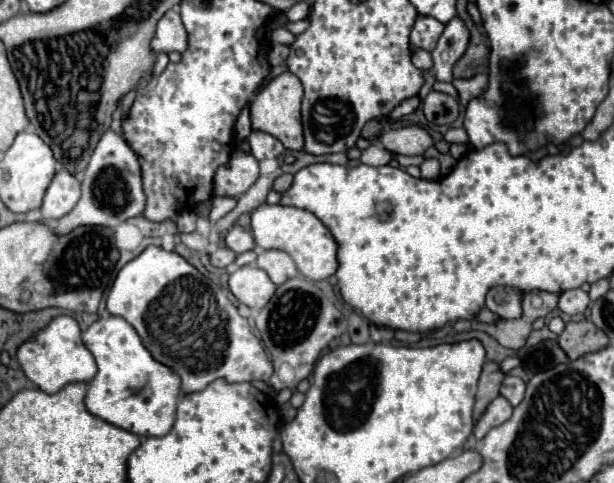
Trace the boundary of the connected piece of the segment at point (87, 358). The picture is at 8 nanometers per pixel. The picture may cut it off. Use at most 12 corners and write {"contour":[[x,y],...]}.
{"contour":[[72,316],[18,348],[24,374],[56,394],[90,382],[96,362]]}

